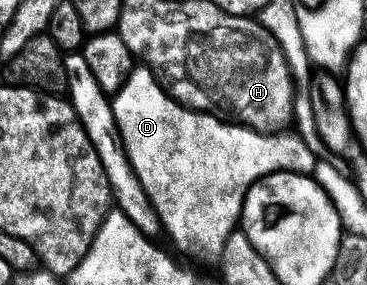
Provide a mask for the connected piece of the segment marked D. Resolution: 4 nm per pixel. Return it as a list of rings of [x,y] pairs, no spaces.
[[[133,69],[127,84],[111,99],[124,151],[160,218],[163,232],[172,237],[173,244],[182,253],[200,262],[216,262],[223,256],[232,233],[241,225],[244,201],[252,191],[252,185],[268,174],[291,171],[292,164],[298,160],[299,145],[288,132],[257,132],[243,124],[233,124],[223,117],[197,112],[173,95],[172,99],[160,87],[161,79],[151,69],[143,69]]]

